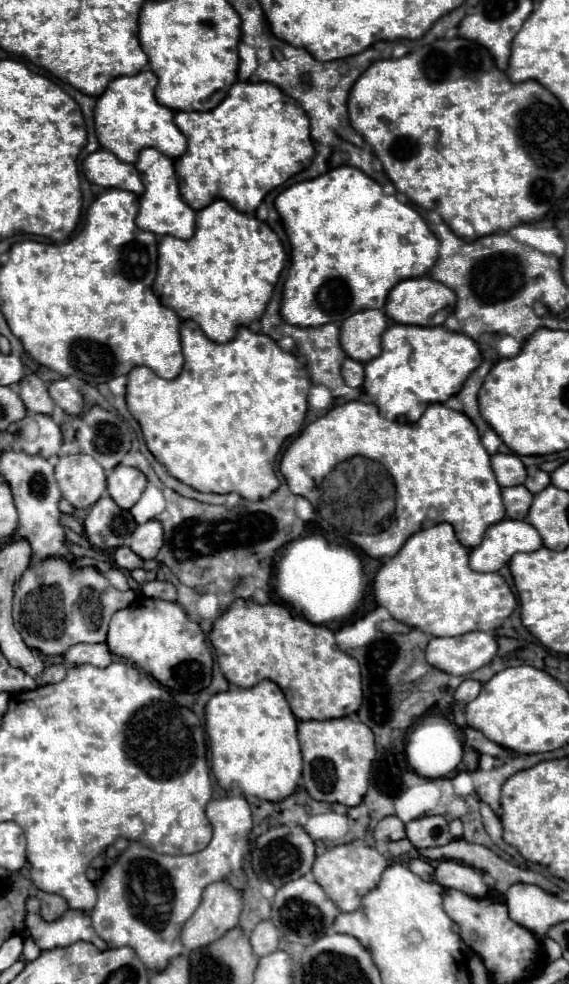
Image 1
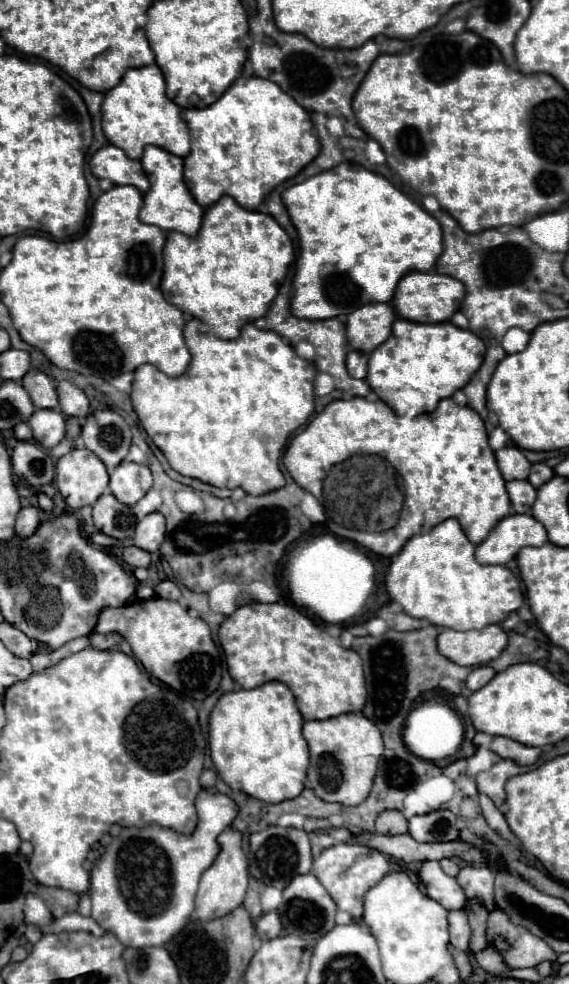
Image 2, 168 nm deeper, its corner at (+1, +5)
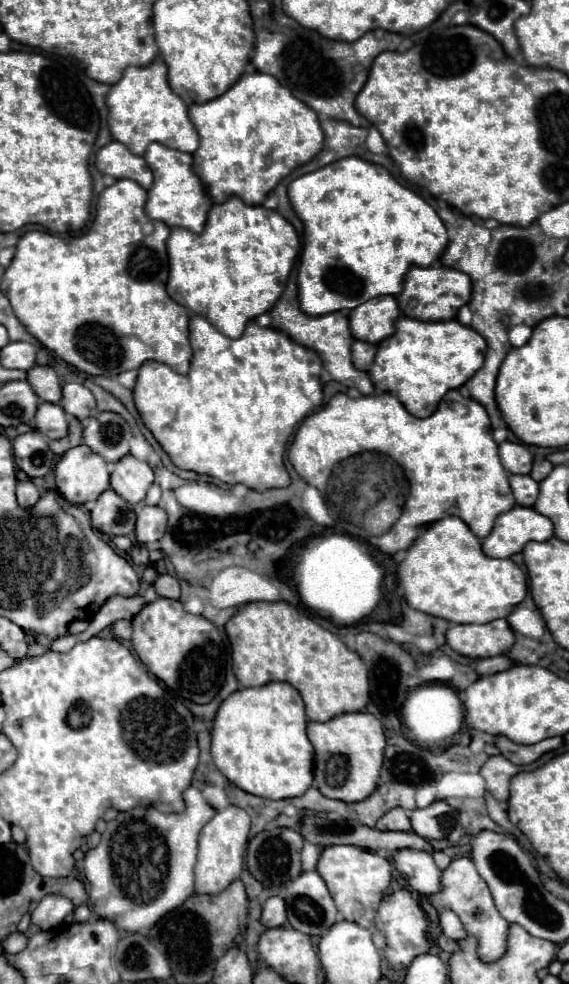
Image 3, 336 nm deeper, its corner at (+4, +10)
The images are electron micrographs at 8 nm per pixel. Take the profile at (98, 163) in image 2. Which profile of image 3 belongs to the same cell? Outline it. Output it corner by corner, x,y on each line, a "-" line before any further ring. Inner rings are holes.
110,141
104,145
94,159
94,165
100,173
110,175
114,179
132,179
144,189
152,185
152,171
140,155
130,153
122,143

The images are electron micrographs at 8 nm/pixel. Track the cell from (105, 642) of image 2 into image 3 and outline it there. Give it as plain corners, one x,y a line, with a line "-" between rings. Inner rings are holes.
116,621
116,623
112,623
112,635
116,639
130,639
130,635
132,635
130,621

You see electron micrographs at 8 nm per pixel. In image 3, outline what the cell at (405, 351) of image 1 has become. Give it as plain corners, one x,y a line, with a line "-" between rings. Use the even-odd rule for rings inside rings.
400,317
394,335
378,343
376,359
368,371
378,391
394,395
414,417
430,417
450,389
464,385
484,363
486,341
472,327
450,321
416,321

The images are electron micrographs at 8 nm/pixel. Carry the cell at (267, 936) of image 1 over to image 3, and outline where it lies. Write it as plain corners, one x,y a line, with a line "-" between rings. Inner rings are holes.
270,897
264,907
262,907
262,917
260,917
260,923
266,927
266,929
272,929
272,927
282,927
286,923
286,909
284,909
284,899
280,897

